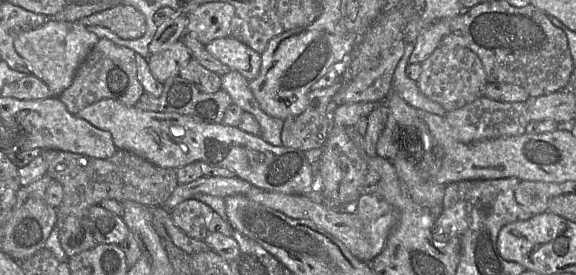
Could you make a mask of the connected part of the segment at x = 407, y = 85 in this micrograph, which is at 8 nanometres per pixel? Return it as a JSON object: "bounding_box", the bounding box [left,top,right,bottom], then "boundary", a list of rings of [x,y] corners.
{"bounding_box":[392,43,447,116],"boundary":[[[406,43],[404,54],[394,71],[392,91],[396,92],[407,104],[416,109],[438,116],[445,116],[447,111],[439,103],[422,94],[417,82],[410,79],[406,74],[406,68],[409,65],[409,58],[413,49],[414,44]]]}

